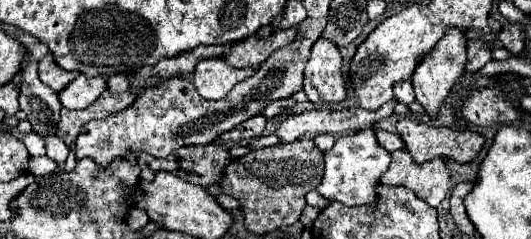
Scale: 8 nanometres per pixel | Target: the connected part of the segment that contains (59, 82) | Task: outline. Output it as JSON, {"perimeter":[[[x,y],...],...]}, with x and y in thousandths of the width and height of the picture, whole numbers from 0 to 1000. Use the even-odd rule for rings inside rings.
{"perimeter":[[[90,222],[90,230],[75,255],[75,272],[72,272],[72,314],[75,314],[79,347],[87,347],[90,364],[98,364],[102,381],[117,381],[136,331],[147,322],[147,297],[124,297],[124,289],[117,289],[117,280],[102,255],[102,238]]]}

